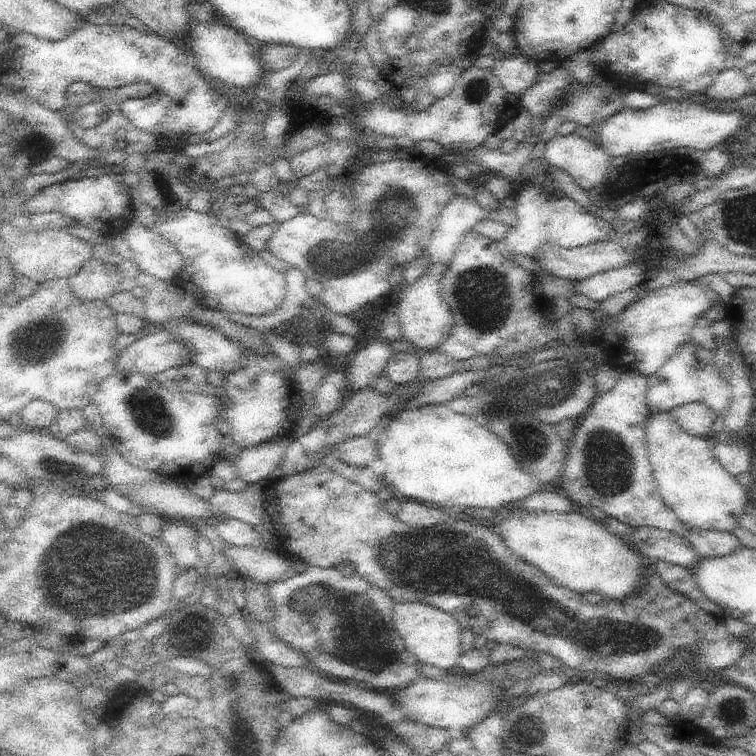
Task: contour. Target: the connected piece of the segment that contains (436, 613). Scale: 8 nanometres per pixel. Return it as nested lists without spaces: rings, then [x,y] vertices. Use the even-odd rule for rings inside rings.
[[[417,601],[398,603],[395,606],[392,623],[406,650],[414,654],[421,664],[431,665],[441,670],[453,669],[459,665],[463,655],[461,650],[463,630],[452,614]]]

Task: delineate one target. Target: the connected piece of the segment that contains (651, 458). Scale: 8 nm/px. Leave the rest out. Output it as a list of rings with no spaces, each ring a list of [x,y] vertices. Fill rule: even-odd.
[[[670,412],[649,414],[646,422],[646,445],[648,461],[653,469],[659,494],[663,502],[680,518],[689,529],[718,530],[733,532],[742,514],[748,512],[751,502],[750,489],[739,484],[736,477],[729,474],[715,458],[714,440],[698,437],[687,432],[670,416]]]

